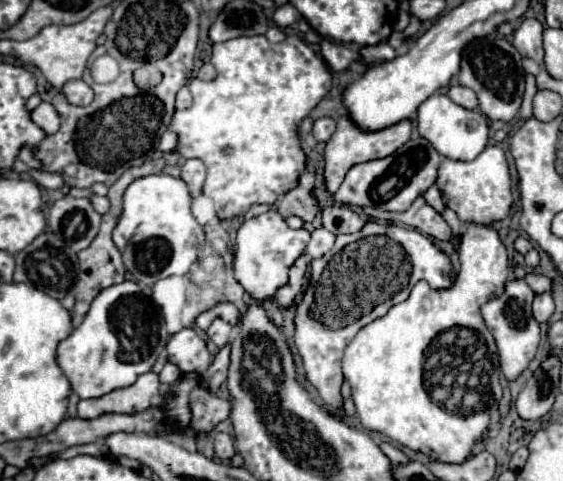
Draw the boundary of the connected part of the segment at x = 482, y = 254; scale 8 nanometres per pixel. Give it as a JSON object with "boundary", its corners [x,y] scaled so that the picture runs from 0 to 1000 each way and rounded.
{"boundary":[[[831,466],[813,524],[817,565],[799,599],[767,603],[760,586],[746,582],[732,599],[725,624],[696,636],[686,657],[661,665],[632,694],[607,748],[611,786],[625,802],[625,832],[650,894],[675,898],[753,948],[810,965],[824,960],[863,902],[874,857],[885,848],[877,819],[892,819],[885,728],[860,674],[853,636],[877,620],[881,603],[895,599],[902,578],[902,528],[874,474]]]}

